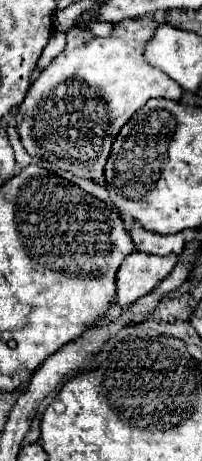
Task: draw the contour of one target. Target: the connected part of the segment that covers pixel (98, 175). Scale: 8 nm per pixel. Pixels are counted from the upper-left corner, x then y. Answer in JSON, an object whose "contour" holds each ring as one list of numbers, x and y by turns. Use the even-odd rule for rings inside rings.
{"contour":[[149,18,123,20,115,24,115,30,107,38,93,36,83,28,75,26,67,32,65,50,53,58,53,62,37,76,31,84,27,98,19,104,17,116,17,132,25,150,31,156,51,162,61,170,69,170,75,176,89,178,97,184,103,184,103,166,111,152,111,144,119,132,119,128,139,110,149,98,167,98,179,100,183,88,175,84,167,74,149,66,143,58,143,46,147,38,151,38,157,22]]}

